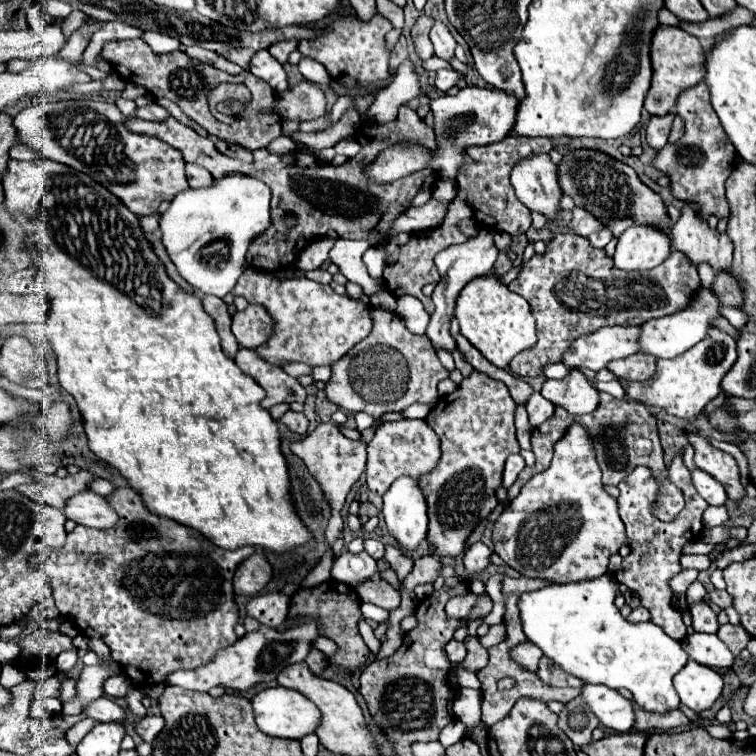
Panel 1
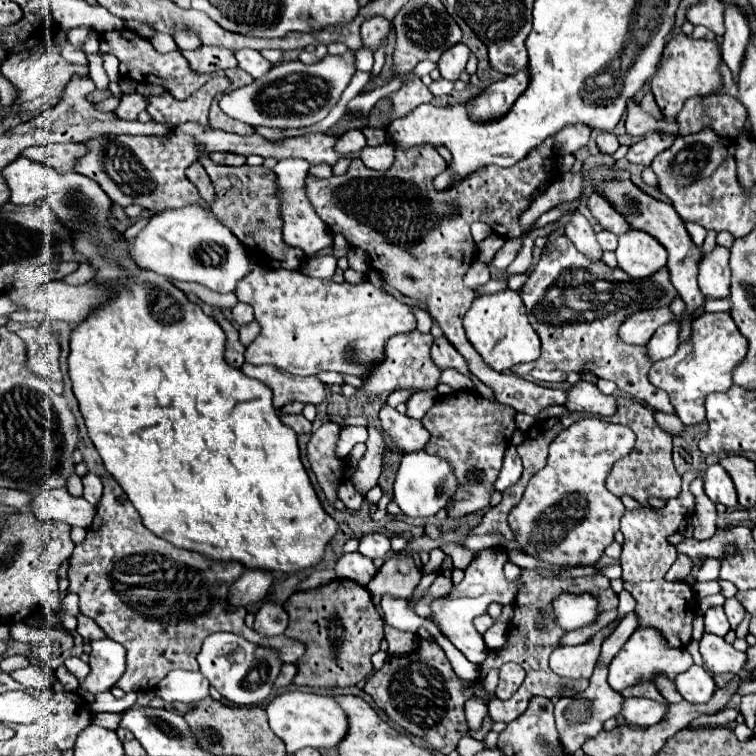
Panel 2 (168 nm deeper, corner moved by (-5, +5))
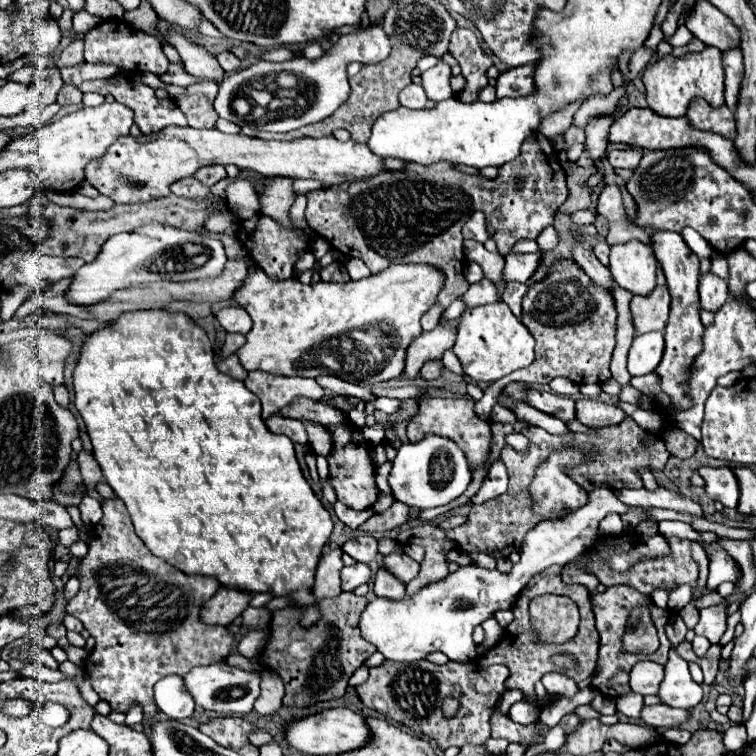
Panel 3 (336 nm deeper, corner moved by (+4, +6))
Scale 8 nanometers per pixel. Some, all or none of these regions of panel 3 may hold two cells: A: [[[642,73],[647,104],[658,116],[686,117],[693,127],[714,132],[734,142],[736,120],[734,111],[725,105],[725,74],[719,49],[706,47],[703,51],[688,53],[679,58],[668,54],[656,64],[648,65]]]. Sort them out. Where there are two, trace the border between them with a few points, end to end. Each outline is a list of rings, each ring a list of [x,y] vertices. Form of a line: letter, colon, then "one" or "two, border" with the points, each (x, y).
A: two, border (724, 105), (713, 107), (704, 99), (696, 98), (688, 106), (685, 112), (686, 116)

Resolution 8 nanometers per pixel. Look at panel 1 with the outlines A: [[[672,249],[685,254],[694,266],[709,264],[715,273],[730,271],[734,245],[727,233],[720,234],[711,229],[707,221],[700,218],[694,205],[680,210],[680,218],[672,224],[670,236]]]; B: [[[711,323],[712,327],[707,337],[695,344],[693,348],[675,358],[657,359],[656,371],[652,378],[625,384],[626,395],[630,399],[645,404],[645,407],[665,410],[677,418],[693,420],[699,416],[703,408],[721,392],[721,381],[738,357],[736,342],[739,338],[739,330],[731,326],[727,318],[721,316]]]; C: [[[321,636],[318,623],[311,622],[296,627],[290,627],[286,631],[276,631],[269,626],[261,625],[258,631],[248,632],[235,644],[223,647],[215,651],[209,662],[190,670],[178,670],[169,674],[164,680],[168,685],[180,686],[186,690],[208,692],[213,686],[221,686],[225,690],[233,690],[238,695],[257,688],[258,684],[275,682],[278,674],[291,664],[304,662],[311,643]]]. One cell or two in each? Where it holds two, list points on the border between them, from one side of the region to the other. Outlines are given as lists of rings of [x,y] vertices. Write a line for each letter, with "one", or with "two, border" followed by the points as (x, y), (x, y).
A: one
B: two, border (712, 327), (725, 331), (736, 341)
C: one

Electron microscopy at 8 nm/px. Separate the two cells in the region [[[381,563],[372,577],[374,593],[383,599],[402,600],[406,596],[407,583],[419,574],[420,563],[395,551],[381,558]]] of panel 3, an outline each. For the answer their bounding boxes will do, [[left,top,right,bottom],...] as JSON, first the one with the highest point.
[[381,551,421,585],[373,565,406,600]]

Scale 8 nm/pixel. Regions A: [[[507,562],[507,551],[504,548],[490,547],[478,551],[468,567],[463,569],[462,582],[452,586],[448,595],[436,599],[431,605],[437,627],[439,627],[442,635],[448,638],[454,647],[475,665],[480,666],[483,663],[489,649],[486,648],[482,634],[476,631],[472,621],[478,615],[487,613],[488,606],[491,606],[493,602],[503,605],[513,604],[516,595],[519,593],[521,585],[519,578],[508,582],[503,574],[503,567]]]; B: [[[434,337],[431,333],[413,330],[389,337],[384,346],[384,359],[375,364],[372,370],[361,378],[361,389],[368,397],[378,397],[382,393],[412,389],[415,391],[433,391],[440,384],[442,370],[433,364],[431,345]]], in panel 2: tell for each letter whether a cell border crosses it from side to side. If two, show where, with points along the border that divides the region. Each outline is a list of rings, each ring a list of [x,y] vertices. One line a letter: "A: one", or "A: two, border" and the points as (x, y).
A: one
B: one

